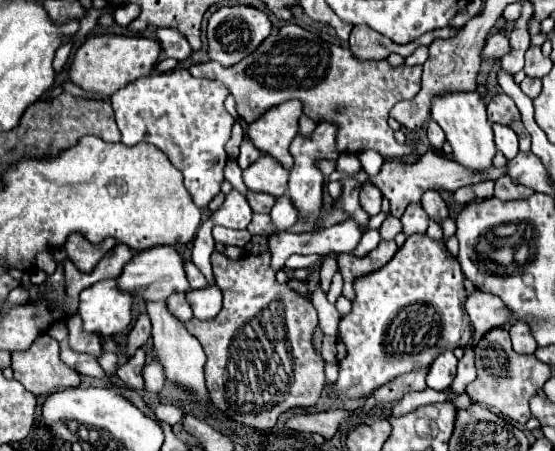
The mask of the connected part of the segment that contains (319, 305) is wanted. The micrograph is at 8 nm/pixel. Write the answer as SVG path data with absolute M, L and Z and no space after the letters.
M320 285L318 289L314 291L312 295L312 303L314 303L314 309L318 311L318 317L320 317L320 329L324 335L334 335L338 337L338 325L340 325L340 315L336 311L336 307L332 303L328 303L326 295L322 293Z

